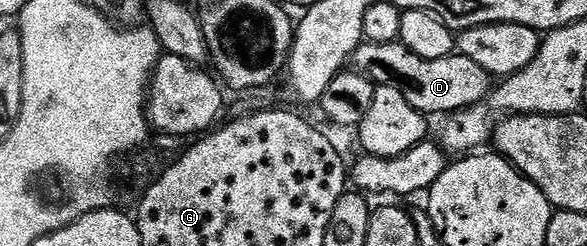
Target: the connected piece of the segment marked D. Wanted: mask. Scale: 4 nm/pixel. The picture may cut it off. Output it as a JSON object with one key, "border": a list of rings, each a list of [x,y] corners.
{"border":[[[363,42],[352,57],[353,71],[374,83],[390,84],[413,108],[423,114],[430,112],[443,112],[449,114],[458,112],[462,108],[473,108],[474,105],[483,103],[492,91],[492,78],[484,66],[476,66],[472,58],[460,55],[445,56],[444,58],[420,58],[420,54],[412,54],[401,44],[372,44]]]}

